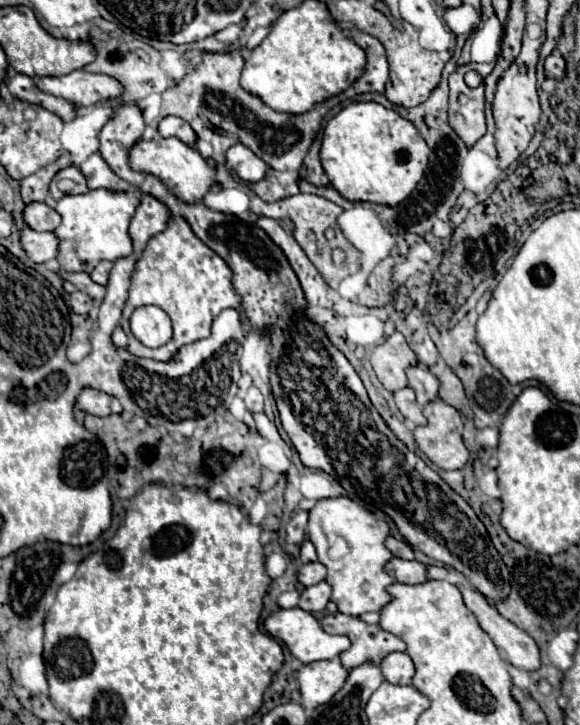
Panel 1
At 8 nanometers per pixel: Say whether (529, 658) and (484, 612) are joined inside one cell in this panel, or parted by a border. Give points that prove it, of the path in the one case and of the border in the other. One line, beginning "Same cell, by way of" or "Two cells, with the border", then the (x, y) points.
Same cell, by way of (528, 658)

